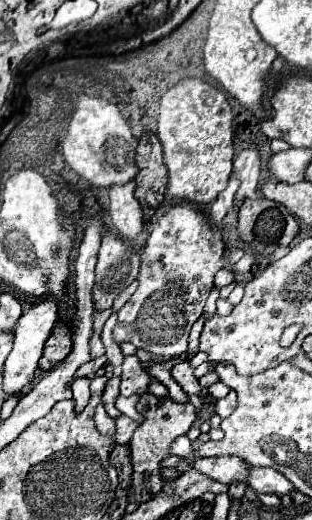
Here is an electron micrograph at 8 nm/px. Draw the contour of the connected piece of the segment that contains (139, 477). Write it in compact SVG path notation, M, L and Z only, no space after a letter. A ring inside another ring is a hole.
M145 393L137 401L137 411L145 417L131 439L131 463L133 463L133 485L129 491L129 501L145 503L159 493L159 461L169 457L169 447L173 439L187 433L197 417L193 403L175 403L169 397L155 397Z

